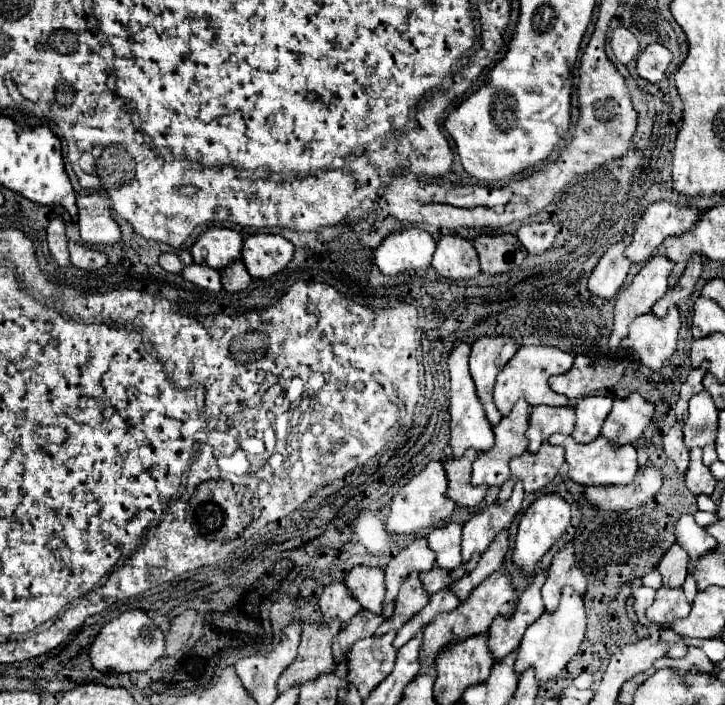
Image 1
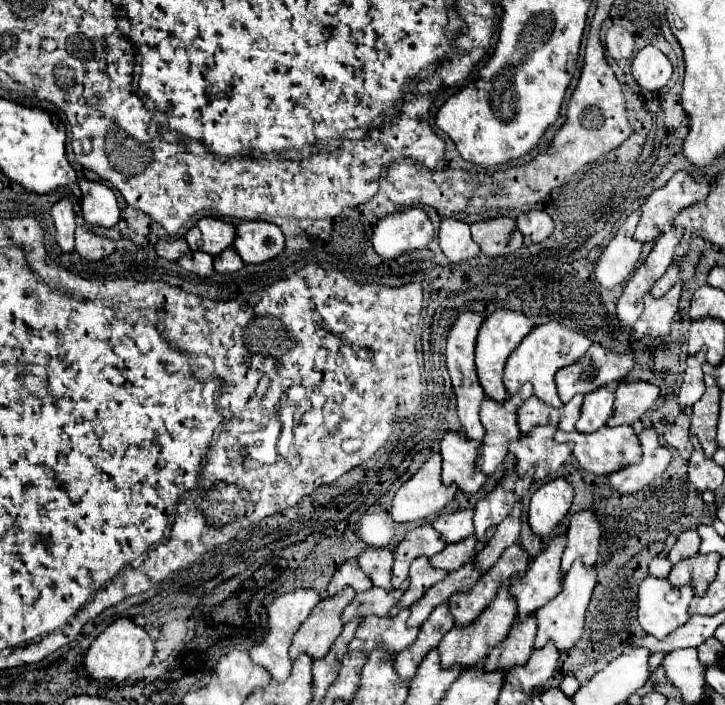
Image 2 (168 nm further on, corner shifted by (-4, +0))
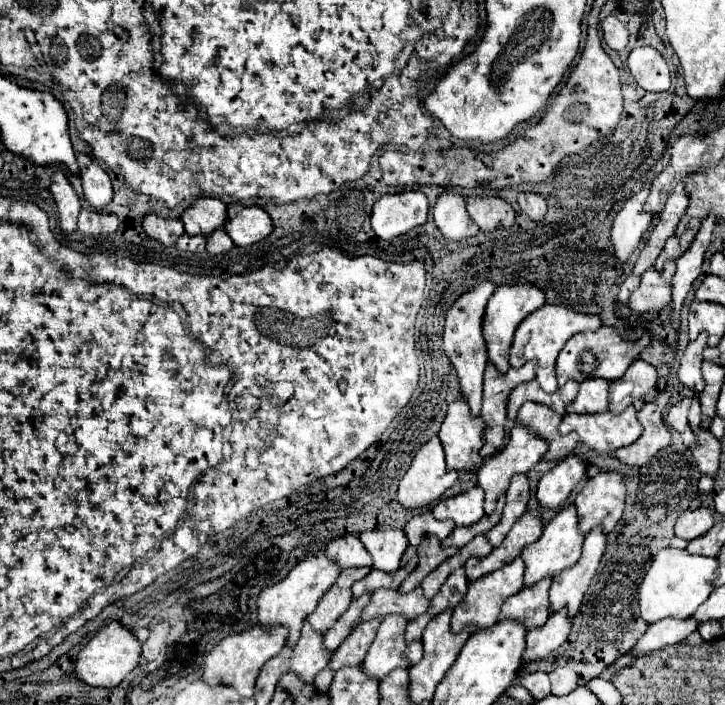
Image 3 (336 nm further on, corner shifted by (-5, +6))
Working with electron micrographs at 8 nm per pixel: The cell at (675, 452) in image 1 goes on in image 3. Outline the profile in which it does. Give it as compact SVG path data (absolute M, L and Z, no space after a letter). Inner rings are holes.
M684 398L684 400L678 402L676 406L672 406L672 408L668 410L668 416L666 416L668 426L682 436L684 446L688 446L688 448L696 442L696 440L694 440L694 434L692 434L692 430L690 430L690 426L688 426L688 410L690 410L690 404L692 404L692 400L690 400L690 398Z

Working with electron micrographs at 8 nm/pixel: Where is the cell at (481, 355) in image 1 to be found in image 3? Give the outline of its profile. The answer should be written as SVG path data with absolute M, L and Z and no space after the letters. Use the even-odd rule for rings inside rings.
M500 286L494 290L488 306L486 306L486 314L484 314L484 322L482 322L482 334L486 340L486 350L488 350L488 362L492 366L496 366L496 370L500 374L506 374L510 364L508 364L508 350L514 338L514 330L520 326L520 322L530 316L534 310L544 306L544 294L534 288L534 286Z

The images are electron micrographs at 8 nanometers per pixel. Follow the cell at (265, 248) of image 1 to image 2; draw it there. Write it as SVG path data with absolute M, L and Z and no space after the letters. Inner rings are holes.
M265 220L239 222L233 246L243 258L243 262L259 264L277 256L285 248L285 238L279 226L271 222Z

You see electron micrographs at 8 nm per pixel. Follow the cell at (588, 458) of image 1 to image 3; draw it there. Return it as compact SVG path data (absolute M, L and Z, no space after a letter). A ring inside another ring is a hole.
M634 406L622 414L566 414L560 424L560 434L578 432L580 442L600 456L612 456L618 448L630 446L642 436L642 426L636 420Z

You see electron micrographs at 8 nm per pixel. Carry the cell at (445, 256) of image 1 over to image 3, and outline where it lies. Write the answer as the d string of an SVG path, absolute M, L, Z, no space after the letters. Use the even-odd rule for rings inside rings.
M444 192L434 204L434 222L442 236L450 242L462 242L478 234L478 226L470 220L464 198L460 194Z

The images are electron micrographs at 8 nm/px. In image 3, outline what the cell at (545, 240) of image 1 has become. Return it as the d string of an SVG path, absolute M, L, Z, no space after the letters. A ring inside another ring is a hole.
M528 192L518 194L518 206L534 222L542 220L546 216L546 210L548 210L548 204L540 194L528 194Z

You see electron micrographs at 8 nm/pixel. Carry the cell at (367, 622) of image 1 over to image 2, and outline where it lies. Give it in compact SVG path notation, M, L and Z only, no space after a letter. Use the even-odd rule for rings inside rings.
M403 582L401 588L391 590L391 592L385 592L385 590L373 586L369 592L355 594L355 598L351 600L351 604L343 612L343 624L349 622L349 620L353 620L353 618L357 618L357 616L365 618L367 614L387 616L389 610L391 610L391 606L395 606L395 602L405 592L405 586L407 586L407 582Z

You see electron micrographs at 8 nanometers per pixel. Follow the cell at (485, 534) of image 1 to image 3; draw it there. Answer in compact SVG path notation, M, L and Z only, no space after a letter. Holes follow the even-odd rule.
M514 424L514 426L510 428L510 440L508 440L508 444L506 444L498 454L494 454L492 458L488 458L482 468L476 470L476 474L478 474L478 484L482 486L482 490L484 490L484 494L486 494L486 502L484 502L484 512L486 512L486 514L492 514L492 510L494 510L500 494L508 492L510 478L512 478L514 474L526 474L530 468L534 468L534 466L542 460L542 456L544 456L546 450L548 450L548 444L546 444L544 440L540 440L538 436L534 436L526 426Z

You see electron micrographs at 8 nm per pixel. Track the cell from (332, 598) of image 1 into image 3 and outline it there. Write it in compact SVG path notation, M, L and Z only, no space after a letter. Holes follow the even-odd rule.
M348 534L342 538L336 538L328 544L326 556L340 566L340 570L348 568L374 568L374 562L368 554L368 550L362 546L358 534Z

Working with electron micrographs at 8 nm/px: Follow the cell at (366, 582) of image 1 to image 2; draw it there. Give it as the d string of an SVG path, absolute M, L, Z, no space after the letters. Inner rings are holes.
M367 548L359 554L359 566L369 574L373 586L391 590L391 566L393 566L393 550L389 548Z

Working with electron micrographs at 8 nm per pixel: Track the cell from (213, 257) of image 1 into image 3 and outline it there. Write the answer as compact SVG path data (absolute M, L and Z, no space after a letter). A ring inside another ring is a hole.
M200 198L182 214L186 234L210 236L214 230L224 228L226 210L226 204L218 198Z

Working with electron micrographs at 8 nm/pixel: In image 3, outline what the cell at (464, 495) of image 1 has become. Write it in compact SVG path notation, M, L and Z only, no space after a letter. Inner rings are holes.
M464 398L448 406L440 428L440 442L446 452L446 468L458 472L474 472L482 466L478 450L482 448L482 418L472 418Z

